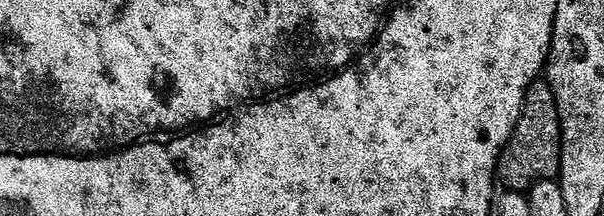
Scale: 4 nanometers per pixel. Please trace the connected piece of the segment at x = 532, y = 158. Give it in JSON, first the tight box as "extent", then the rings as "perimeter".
{"extent":[497,80,563,191],"perimeter":[[[536,80],[527,90],[523,111],[519,117],[517,128],[513,136],[507,141],[506,148],[503,149],[503,155],[499,158],[497,167],[497,178],[500,183],[503,182],[508,191],[530,191],[533,186],[533,180],[541,182],[541,176],[548,180],[555,180],[559,177],[559,157],[563,151],[563,129],[559,123],[559,109],[555,103],[555,97],[551,95],[551,85],[546,80]]]}

